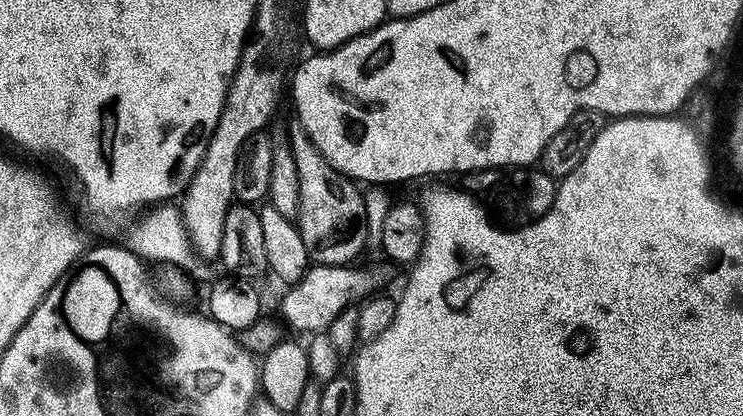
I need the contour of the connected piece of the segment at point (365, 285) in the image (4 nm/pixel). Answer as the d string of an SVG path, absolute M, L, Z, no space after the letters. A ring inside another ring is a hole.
M317 264L309 267L308 273L280 300L279 319L289 324L296 332L323 333L342 311L373 295L380 284L380 276L368 268L356 268L347 264Z

